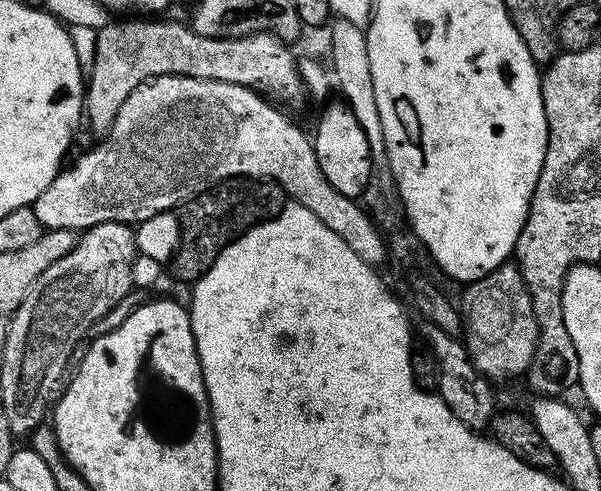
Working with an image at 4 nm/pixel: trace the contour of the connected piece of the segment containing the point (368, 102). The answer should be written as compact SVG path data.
M336 18L331 21L330 29L330 70L336 88L340 90L343 101L356 117L371 150L372 163L382 168L387 165L385 138L382 135L382 120L379 117L378 104L374 97L372 57L369 54L368 37L365 29L355 28L350 22Z

